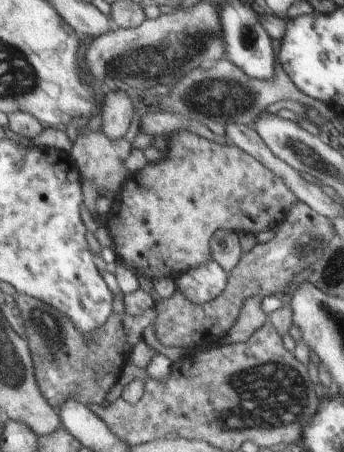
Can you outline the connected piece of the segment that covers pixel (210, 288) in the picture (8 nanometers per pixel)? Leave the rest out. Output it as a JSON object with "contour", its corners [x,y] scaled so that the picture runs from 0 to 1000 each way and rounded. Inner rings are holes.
{"contour":[[[616,569],[573,595],[520,606],[503,619],[509,646],[520,646],[570,677],[590,677],[619,666],[648,644],[654,604]]]}

